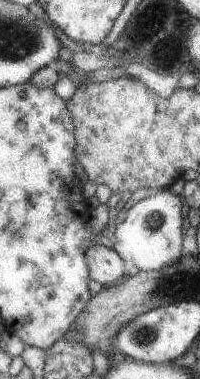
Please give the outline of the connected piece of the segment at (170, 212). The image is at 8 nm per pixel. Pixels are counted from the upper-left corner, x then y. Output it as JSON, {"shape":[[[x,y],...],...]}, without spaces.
{"shape":[[[170,188],[160,190],[141,202],[131,203],[116,222],[115,248],[128,263],[134,263],[142,270],[160,271],[172,265],[184,251],[184,206],[183,196],[170,191]]]}

